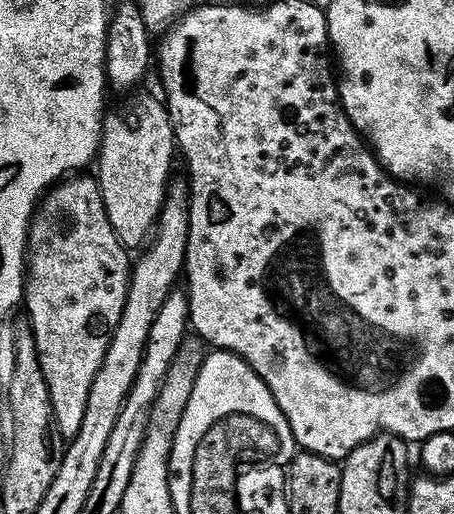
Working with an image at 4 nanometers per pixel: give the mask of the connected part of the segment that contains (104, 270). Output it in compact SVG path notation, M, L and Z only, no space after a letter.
M86 176L67 177L42 195L30 219L30 235L26 237L24 310L26 306L26 314L30 317L28 329L34 338L40 372L51 398L54 424L62 436L73 436L80 428L80 420L84 420L88 388L92 388L92 376L96 376L108 352L112 332L116 324L120 324L132 269L131 255L126 255L129 254L127 247L118 241L108 220L97 177L82 177Z

